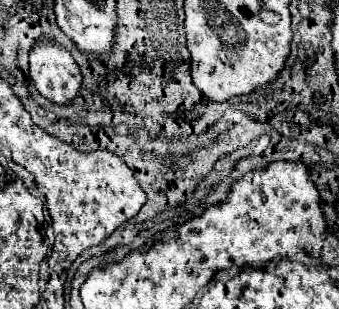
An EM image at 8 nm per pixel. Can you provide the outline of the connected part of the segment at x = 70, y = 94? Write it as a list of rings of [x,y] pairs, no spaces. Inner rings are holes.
[[[41,40],[29,56],[31,80],[53,104],[71,104],[81,88],[81,72],[71,54],[53,40]]]

